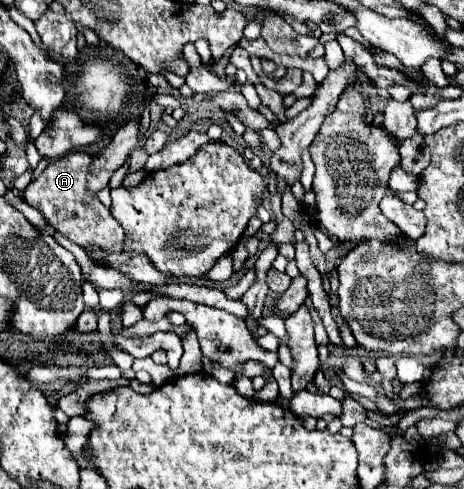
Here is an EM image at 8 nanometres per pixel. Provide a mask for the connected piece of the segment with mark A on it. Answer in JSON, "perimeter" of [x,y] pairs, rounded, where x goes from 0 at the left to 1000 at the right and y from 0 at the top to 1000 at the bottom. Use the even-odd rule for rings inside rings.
{"perimeter":[[[151,311],[134,323],[108,327],[86,364],[52,389],[52,409],[95,442],[103,462],[121,466],[134,483],[190,515],[198,503],[216,503],[224,515],[263,515],[263,462],[241,446],[233,425],[220,425],[211,405],[194,405],[194,397],[185,397],[185,348],[194,344],[194,323],[194,315]]]}

